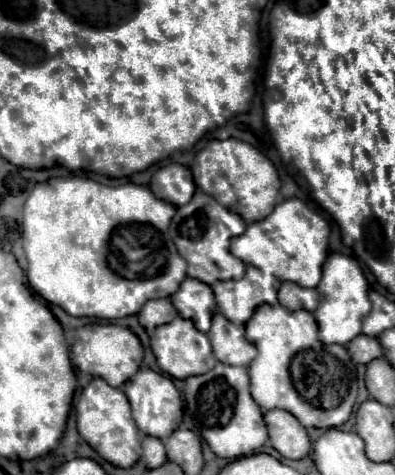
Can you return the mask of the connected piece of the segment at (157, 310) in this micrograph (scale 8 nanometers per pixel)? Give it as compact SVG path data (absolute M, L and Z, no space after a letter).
M153 299L139 311L139 323L151 333L155 327L171 323L177 317L175 307L169 299Z

